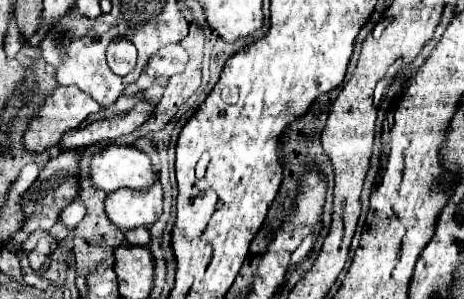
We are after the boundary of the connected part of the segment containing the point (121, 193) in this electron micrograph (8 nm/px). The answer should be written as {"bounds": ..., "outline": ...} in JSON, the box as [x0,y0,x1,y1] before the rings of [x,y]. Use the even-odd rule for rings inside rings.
{"bounds":[106,186,162,232],"outline":[[[162,186],[146,188],[146,192],[130,192],[122,188],[106,198],[106,214],[110,222],[126,232],[130,228],[150,228],[162,214]]]}

